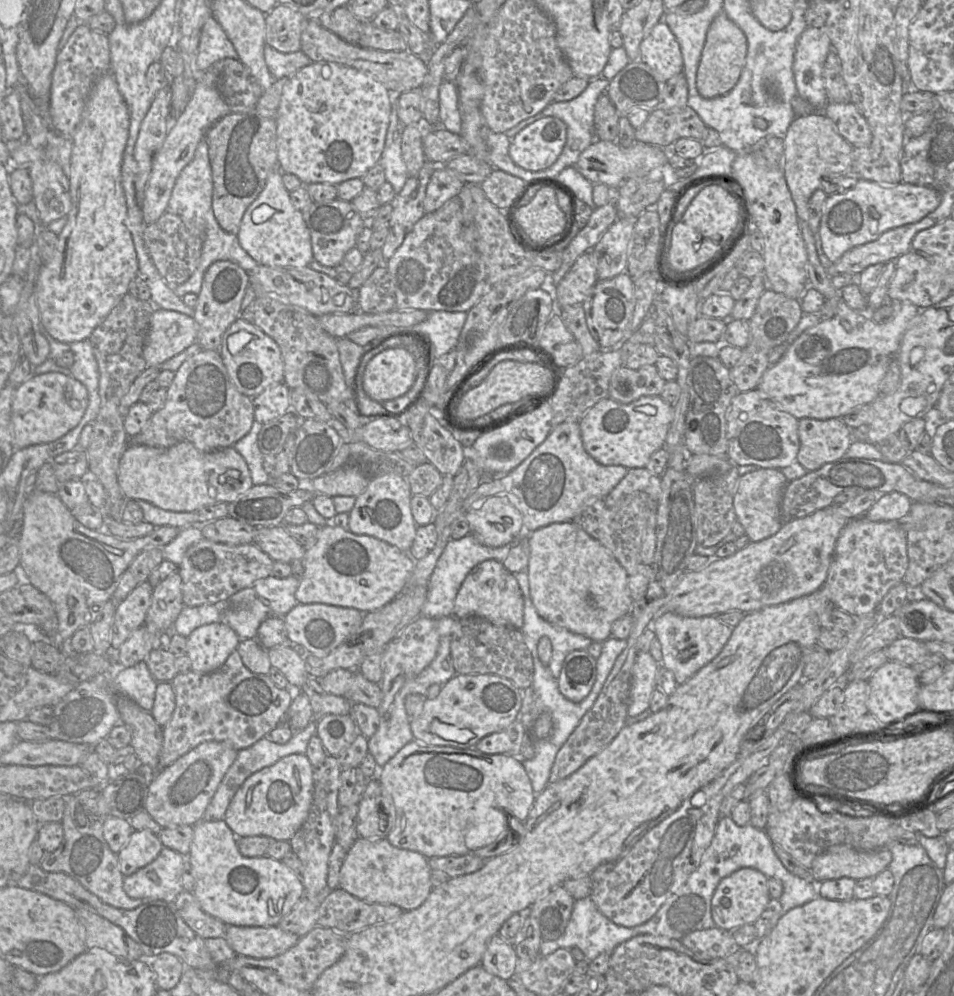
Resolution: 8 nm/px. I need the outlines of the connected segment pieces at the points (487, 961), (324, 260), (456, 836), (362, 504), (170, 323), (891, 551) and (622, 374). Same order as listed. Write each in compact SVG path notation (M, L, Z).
M499 934L489 941L481 959L481 966L489 973L508 980L516 973L517 954L514 944L505 941Z
M341 199L313 201L300 211L310 232L313 259L324 266L340 266L344 255L355 247L357 236L365 227L365 219L350 201Z
M411 741L391 758L383 768L379 769L376 779L390 796L395 808L394 826L386 839L396 848L418 852L427 859L466 855L476 849L492 844L496 841L499 835L507 829L508 816L512 816L519 821L525 822L536 800L536 793L533 791L531 781L523 767L522 761L519 760L519 757L515 758L507 755L484 754L474 748L458 749L449 746L428 746L417 741Z
M395 473L371 476L367 488L356 497L349 514L348 530L357 535L368 535L408 552L416 534L417 524L412 512L412 493L407 477Z
M155 309L143 349L147 367L159 366L196 343L198 324L193 317Z
M864 516L853 518L842 529L834 550L827 578L820 589L834 607L851 615L864 615L877 611L887 592L902 582L909 566L906 527L902 521L870 521Z
M645 365L639 369L619 367L609 384L609 398L629 404L642 396L659 396L666 383L655 365Z

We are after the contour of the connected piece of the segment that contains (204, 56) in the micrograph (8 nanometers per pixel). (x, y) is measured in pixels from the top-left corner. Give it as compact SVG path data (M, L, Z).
M210 16L202 28L196 68L204 73L216 61L224 58L238 59L238 53L219 22Z

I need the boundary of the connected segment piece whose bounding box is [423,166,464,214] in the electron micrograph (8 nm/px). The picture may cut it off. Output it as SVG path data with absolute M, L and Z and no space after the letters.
M436 166L426 188L423 201L424 213L431 213L457 196L464 183L445 166Z

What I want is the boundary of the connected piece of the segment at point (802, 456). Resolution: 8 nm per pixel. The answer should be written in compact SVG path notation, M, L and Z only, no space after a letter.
M802 418L798 422L798 435L800 447L796 460L808 472L843 458L853 441L852 430L840 418L826 420Z

